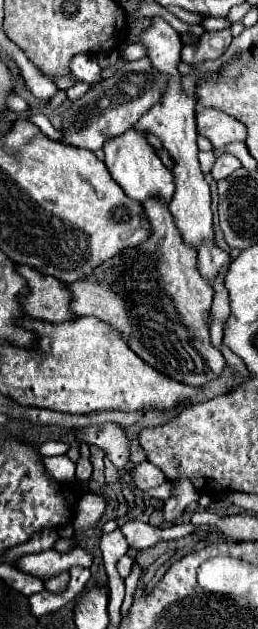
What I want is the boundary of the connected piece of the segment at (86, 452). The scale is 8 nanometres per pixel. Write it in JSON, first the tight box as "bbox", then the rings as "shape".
{"bbox":[76,443,92,481],"shape":[[[86,443],[80,445],[80,459],[76,461],[76,479],[88,481],[92,475],[92,463],[90,463],[90,449]]]}

